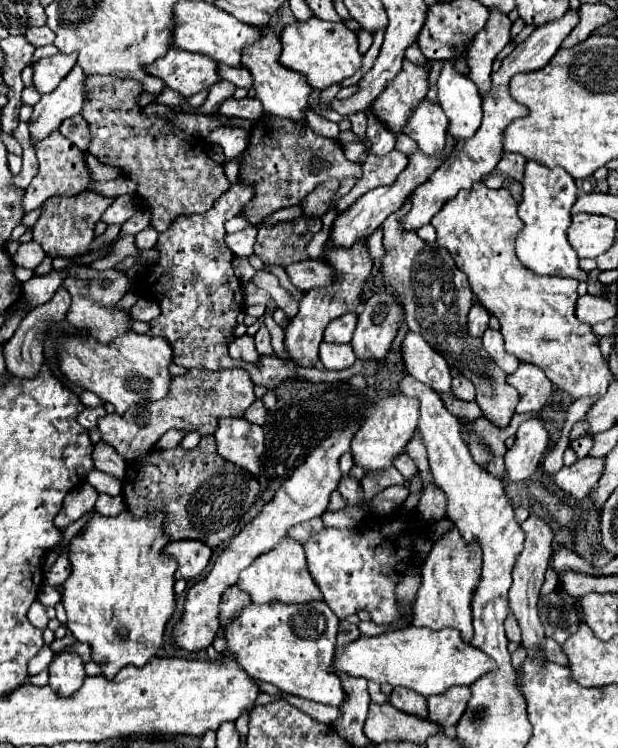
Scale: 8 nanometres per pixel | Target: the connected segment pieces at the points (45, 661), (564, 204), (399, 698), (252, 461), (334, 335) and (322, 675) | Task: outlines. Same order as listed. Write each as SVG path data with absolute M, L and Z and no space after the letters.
M44 646L42 652L40 652L38 656L34 656L34 658L30 660L30 664L28 664L28 672L30 672L30 676L34 676L34 674L46 670L48 664L52 662L52 656L54 656L54 652L50 650L50 646Z
M528 160L522 178L522 204L518 206L518 216L524 222L522 232L516 238L516 256L520 262L536 274L574 278L578 282L588 282L588 272L580 270L578 256L572 250L566 230L570 226L570 210L578 200L578 188L568 172L556 172L538 162Z
M394 688L390 694L390 704L402 712L426 716L426 698L408 688Z
M224 418L214 434L218 454L260 478L260 456L264 452L264 430L246 418Z
M348 312L348 314L332 320L324 330L324 342L334 342L334 344L350 342L354 328L356 328L356 320L358 320L356 312Z
M308 602L308 604L292 604L292 606L264 604L264 608L256 608L252 604L224 628L224 636L228 640L228 650L232 654L236 654L238 664L252 678L270 682L286 694L294 694L294 696L300 696L300 698L306 698L312 702L320 702L320 704L338 708L346 700L346 692L342 688L338 674L328 670L332 664L330 654L334 652L336 632L338 632L338 618L324 602Z

